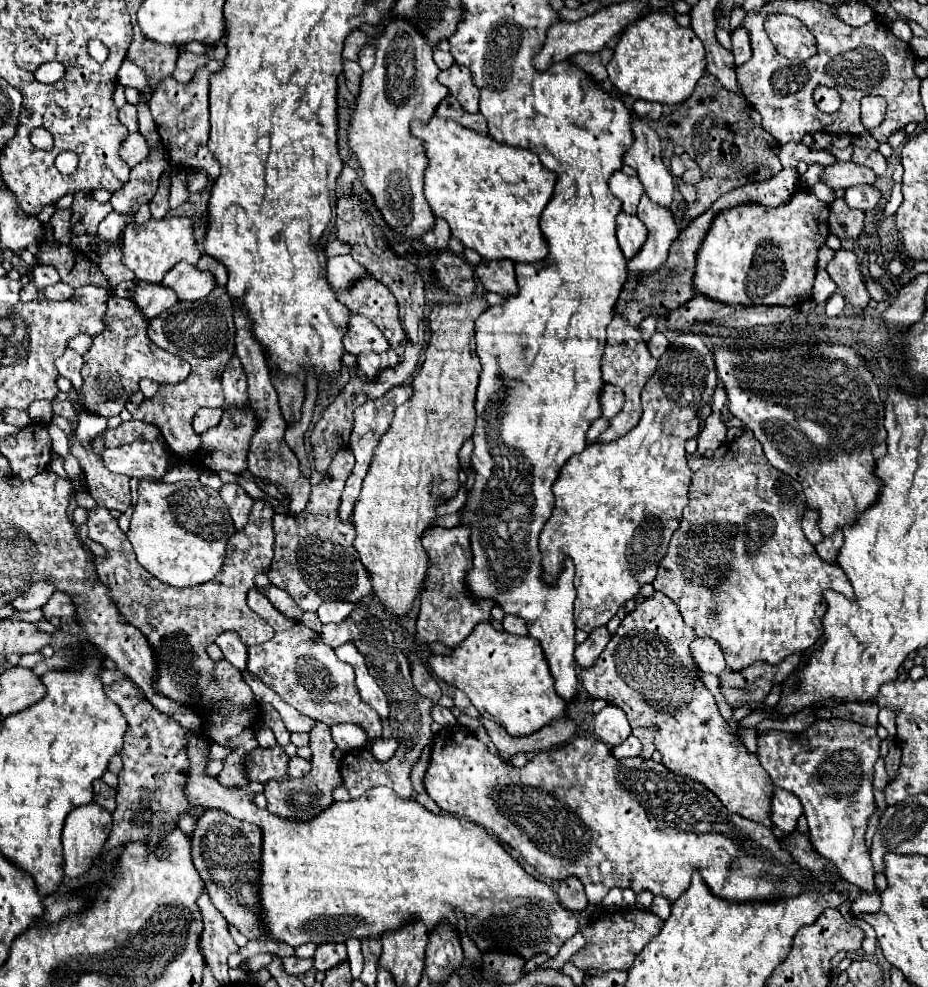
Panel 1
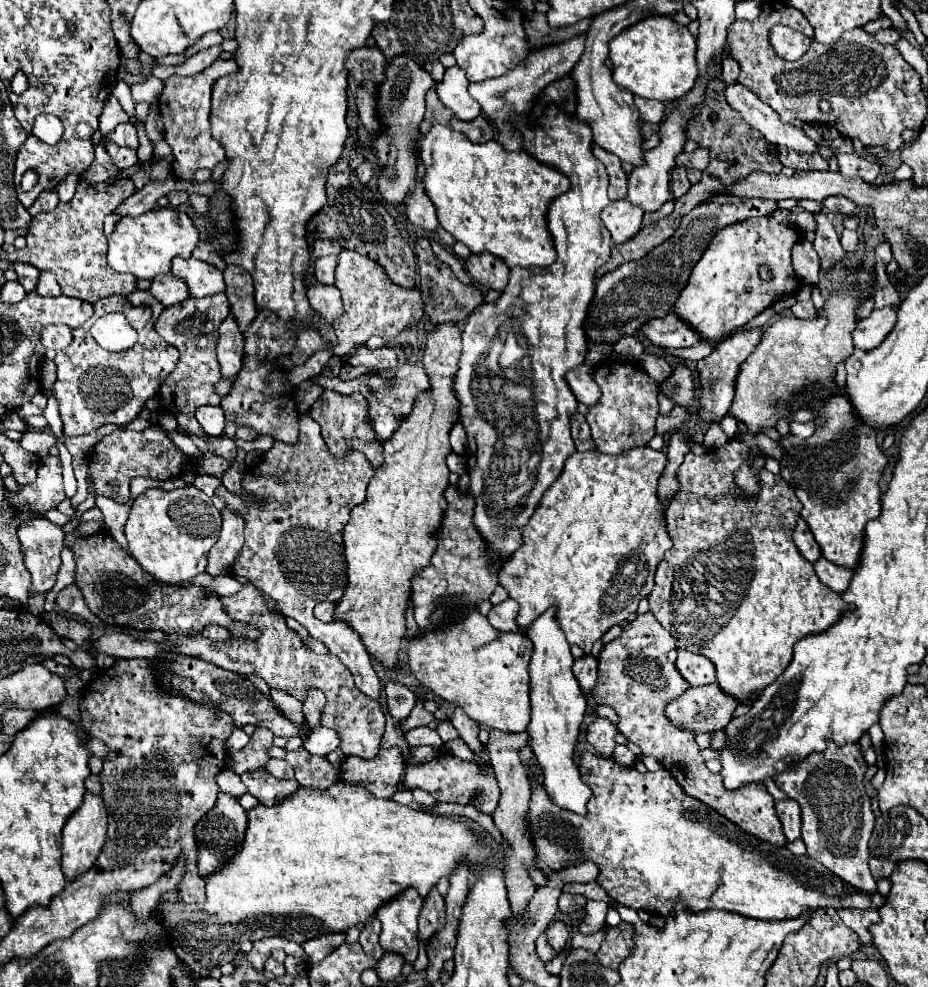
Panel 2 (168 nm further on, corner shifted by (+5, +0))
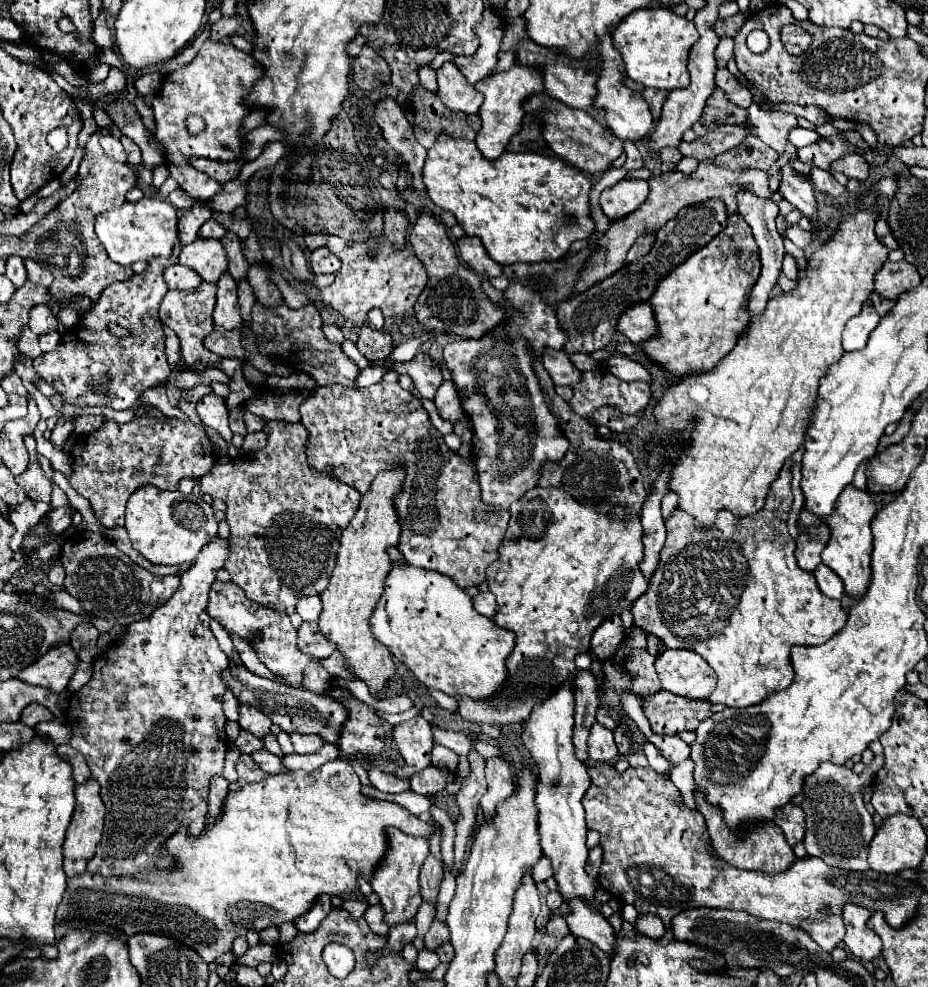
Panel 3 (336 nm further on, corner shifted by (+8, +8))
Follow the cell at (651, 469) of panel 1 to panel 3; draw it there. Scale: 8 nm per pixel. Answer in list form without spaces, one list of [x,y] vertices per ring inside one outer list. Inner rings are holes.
[[[536,487],[528,491],[520,501],[510,505],[510,523],[502,545],[498,547],[498,561],[486,569],[486,581],[500,605],[494,615],[494,623],[516,633],[516,647],[508,657],[508,681],[504,691],[492,701],[474,701],[460,697],[458,713],[472,723],[522,723],[532,711],[534,703],[550,697],[560,683],[564,683],[574,671],[574,657],[590,649],[590,637],[594,629],[612,615],[630,609],[634,601],[646,593],[648,581],[638,573],[638,561],[642,561],[642,513],[612,505],[610,513],[594,511],[590,505],[582,505],[570,497],[564,489]]]

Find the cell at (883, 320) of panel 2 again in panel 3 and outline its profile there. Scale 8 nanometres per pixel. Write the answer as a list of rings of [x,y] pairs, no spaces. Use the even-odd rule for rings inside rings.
[[[866,305],[860,311],[860,315],[850,319],[846,323],[846,329],[842,335],[844,351],[858,351],[858,349],[866,347],[866,341],[868,341],[870,333],[876,329],[878,321],[880,321],[880,315],[874,311],[872,305]]]

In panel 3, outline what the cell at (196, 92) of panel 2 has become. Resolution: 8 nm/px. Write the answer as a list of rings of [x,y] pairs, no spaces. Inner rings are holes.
[[[206,39],[198,55],[186,67],[164,77],[162,89],[152,101],[156,137],[166,151],[170,175],[196,201],[208,201],[220,189],[220,183],[210,179],[206,173],[196,171],[196,167],[190,165],[192,157],[212,157],[218,161],[234,161],[240,157],[242,147],[238,129],[242,117],[248,113],[248,107],[242,105],[240,97],[250,91],[250,85],[260,75],[262,71],[250,53],[244,53],[234,45]],[[190,115],[200,115],[204,119],[206,129],[202,133],[190,135],[186,129],[186,119]]]

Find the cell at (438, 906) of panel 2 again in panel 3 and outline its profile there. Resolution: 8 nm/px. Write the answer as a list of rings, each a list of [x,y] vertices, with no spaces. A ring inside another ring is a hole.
[[[428,855],[422,865],[422,871],[420,871],[420,891],[422,891],[424,901],[428,901],[432,905],[436,905],[442,873],[444,873],[442,861],[436,859],[434,855]]]

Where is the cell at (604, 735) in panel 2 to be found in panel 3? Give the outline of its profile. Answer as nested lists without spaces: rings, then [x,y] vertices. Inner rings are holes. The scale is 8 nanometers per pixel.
[[[594,723],[588,737],[588,755],[598,763],[608,763],[618,757],[618,749],[614,745],[614,733],[600,723]]]

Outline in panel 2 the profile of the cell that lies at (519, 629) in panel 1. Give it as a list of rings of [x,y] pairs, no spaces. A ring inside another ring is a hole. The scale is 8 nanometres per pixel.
[[[507,599],[499,605],[493,605],[487,619],[499,631],[517,631],[517,621],[515,621],[517,619],[517,603]]]

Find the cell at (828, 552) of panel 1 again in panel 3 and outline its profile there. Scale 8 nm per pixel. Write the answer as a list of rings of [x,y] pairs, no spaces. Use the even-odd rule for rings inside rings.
[[[820,563],[816,569],[814,569],[814,575],[816,575],[816,581],[818,581],[818,587],[824,595],[832,597],[832,599],[840,599],[842,593],[844,593],[844,585],[842,581],[838,579],[838,575],[826,567],[824,563]]]

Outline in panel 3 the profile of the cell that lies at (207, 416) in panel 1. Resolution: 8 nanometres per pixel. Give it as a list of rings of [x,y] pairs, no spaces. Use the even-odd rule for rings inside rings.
[[[210,393],[210,395],[204,395],[200,401],[198,401],[198,407],[196,407],[202,423],[210,425],[212,429],[216,429],[228,443],[232,439],[232,431],[228,429],[228,409],[226,409],[226,403],[222,397]]]

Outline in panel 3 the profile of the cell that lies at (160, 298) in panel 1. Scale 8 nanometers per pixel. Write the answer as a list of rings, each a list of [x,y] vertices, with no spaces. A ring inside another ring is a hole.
[[[170,265],[164,269],[164,281],[166,281],[170,291],[174,291],[174,289],[182,291],[182,289],[196,289],[202,279],[198,277],[198,273],[194,273],[188,267]]]

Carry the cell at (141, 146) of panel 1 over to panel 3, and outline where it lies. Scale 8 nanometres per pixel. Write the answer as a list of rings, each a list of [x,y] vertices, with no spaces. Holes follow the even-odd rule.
[[[106,135],[106,137],[100,139],[100,145],[102,145],[102,149],[104,149],[106,155],[110,155],[112,159],[116,159],[120,163],[126,163],[126,151],[124,151],[124,147],[120,145],[120,141],[116,137]]]

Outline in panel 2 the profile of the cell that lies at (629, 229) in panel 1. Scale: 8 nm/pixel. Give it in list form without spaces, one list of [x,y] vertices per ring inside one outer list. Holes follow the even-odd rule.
[[[627,199],[609,203],[601,213],[601,221],[609,229],[611,239],[615,243],[629,241],[629,237],[635,237],[641,229],[641,219],[643,219],[643,209],[629,205]]]

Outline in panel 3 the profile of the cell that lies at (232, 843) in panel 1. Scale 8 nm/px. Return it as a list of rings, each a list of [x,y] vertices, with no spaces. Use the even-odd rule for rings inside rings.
[[[214,777],[210,781],[210,793],[208,793],[208,821],[206,825],[212,825],[218,817],[222,817],[222,805],[228,795],[228,781],[224,777]]]

